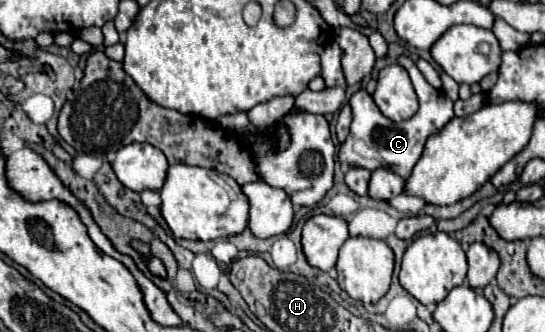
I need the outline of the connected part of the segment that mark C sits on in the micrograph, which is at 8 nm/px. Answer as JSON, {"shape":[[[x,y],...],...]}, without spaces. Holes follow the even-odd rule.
{"shape":[[[402,54],[398,58],[398,64],[402,68],[406,68],[406,72],[410,74],[412,78],[412,84],[414,84],[414,90],[418,94],[418,100],[420,100],[420,108],[418,112],[408,118],[408,120],[402,120],[402,122],[392,122],[390,118],[386,118],[378,106],[372,102],[372,96],[366,94],[364,90],[356,92],[352,98],[350,98],[350,108],[352,108],[352,126],[350,126],[350,134],[346,138],[346,142],[340,146],[340,160],[346,160],[350,166],[360,166],[360,168],[366,168],[366,170],[376,170],[376,168],[390,168],[392,172],[396,172],[398,176],[402,178],[408,178],[416,160],[420,158],[422,150],[424,150],[424,142],[430,134],[438,132],[446,122],[450,122],[454,118],[454,110],[452,110],[452,100],[442,92],[442,90],[436,90],[432,88],[424,76],[420,74],[420,70],[416,68],[416,64],[406,56]],[[362,140],[370,152],[368,156],[366,154],[360,154],[354,150],[356,142]]]}

